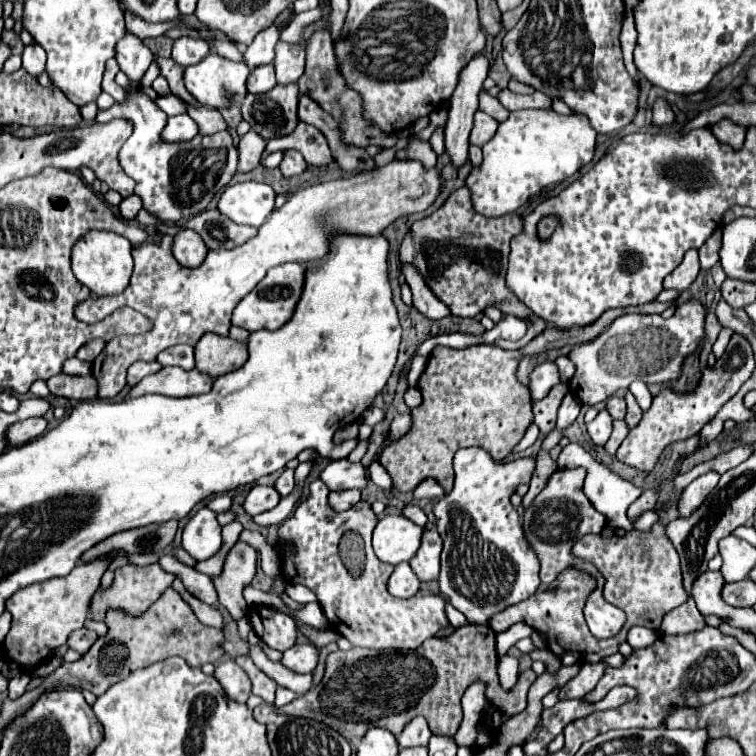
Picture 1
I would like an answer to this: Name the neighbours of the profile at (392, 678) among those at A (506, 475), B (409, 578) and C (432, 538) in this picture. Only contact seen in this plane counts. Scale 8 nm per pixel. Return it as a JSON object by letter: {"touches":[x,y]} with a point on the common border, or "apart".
{"A":{"touches":[478,623]},"B":"apart","C":"apart"}

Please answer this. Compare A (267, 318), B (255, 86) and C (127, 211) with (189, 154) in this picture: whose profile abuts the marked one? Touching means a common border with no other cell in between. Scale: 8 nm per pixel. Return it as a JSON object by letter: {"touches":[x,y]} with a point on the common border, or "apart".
{"A":"apart","B":"apart","C":{"touches":[140,198]}}

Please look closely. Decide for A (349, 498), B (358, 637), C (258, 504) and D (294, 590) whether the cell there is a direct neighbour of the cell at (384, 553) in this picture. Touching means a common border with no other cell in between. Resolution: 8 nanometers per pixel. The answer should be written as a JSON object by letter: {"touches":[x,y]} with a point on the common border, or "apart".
{"A":"apart","B":{"touches":[373,548]},"C":"apart","D":"apart"}

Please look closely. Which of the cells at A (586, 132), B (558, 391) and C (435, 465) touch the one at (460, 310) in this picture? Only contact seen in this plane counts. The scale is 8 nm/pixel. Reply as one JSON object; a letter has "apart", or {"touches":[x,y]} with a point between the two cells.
{"A":{"touches":[482,213]},"B":"apart","C":{"touches":[530,341]}}

